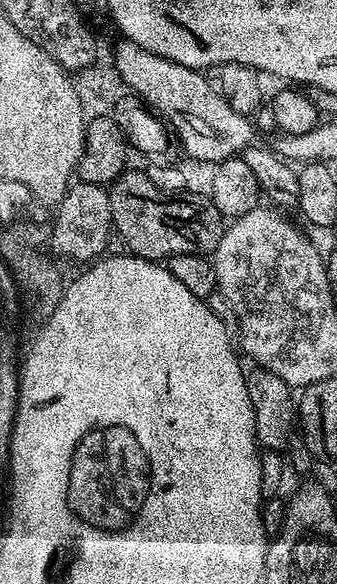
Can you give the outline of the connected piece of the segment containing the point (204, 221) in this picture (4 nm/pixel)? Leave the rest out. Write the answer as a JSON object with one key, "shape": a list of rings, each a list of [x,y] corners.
{"shape":[[[126,169],[109,184],[108,190],[112,227],[117,238],[126,242],[125,250],[129,254],[138,255],[141,259],[165,261],[180,253],[209,256],[217,249],[224,230],[224,218],[209,194],[161,191],[152,185],[142,169]]]}

